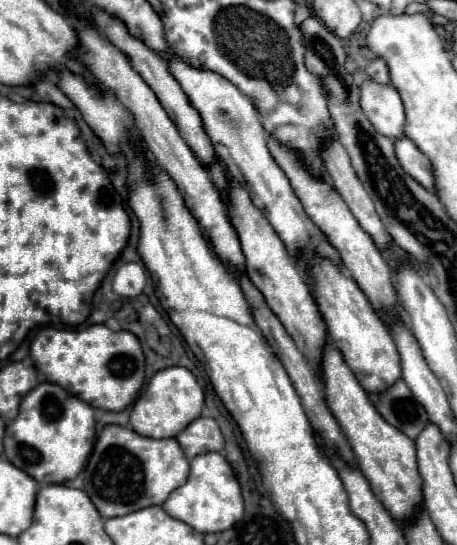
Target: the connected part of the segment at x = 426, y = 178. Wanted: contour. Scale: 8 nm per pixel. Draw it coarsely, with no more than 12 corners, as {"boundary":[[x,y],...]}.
{"boundary":[[409,137],[395,139],[401,167],[423,187],[433,189],[429,159]]}

